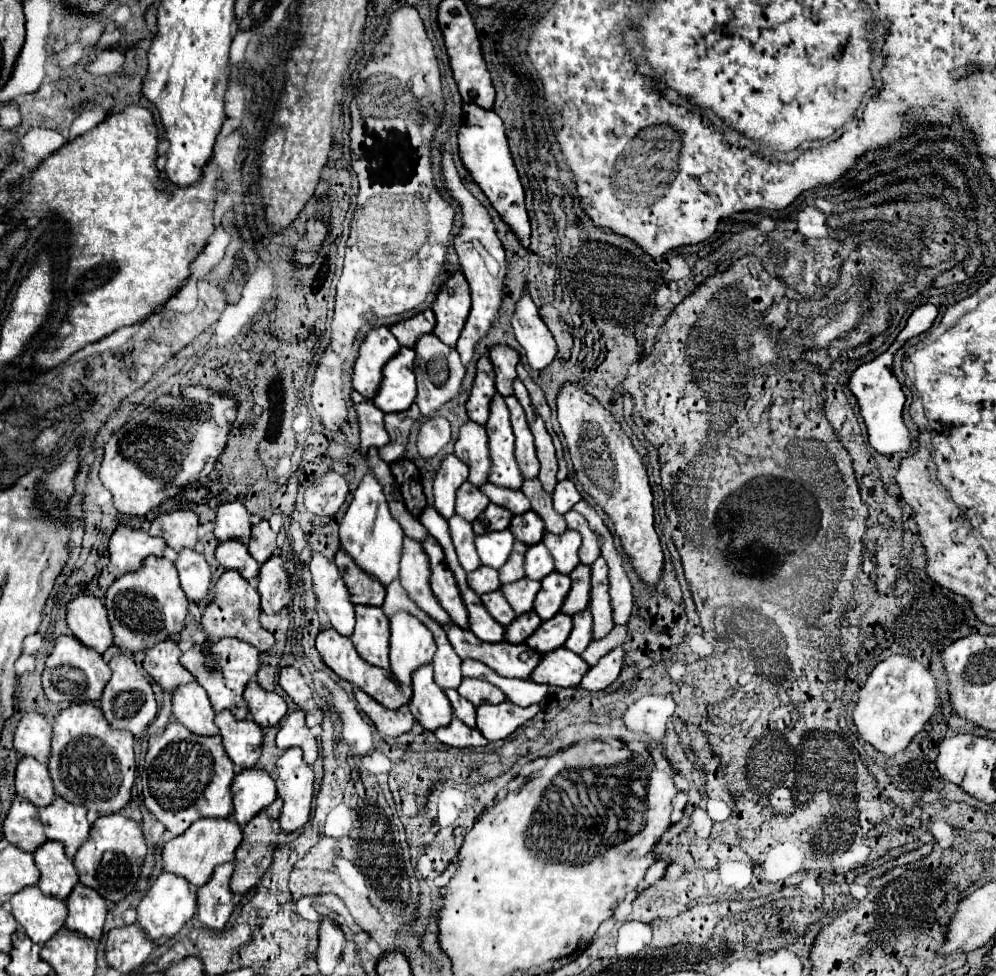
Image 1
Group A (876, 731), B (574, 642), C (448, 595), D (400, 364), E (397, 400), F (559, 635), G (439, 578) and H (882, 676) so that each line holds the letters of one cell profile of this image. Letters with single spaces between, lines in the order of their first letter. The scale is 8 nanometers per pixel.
A H
B
C G
D E
F

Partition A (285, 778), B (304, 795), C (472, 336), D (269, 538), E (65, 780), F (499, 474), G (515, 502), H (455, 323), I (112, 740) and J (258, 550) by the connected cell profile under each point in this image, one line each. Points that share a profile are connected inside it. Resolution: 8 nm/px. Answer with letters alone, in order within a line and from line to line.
A B
C
D J
E I
F
G
H

